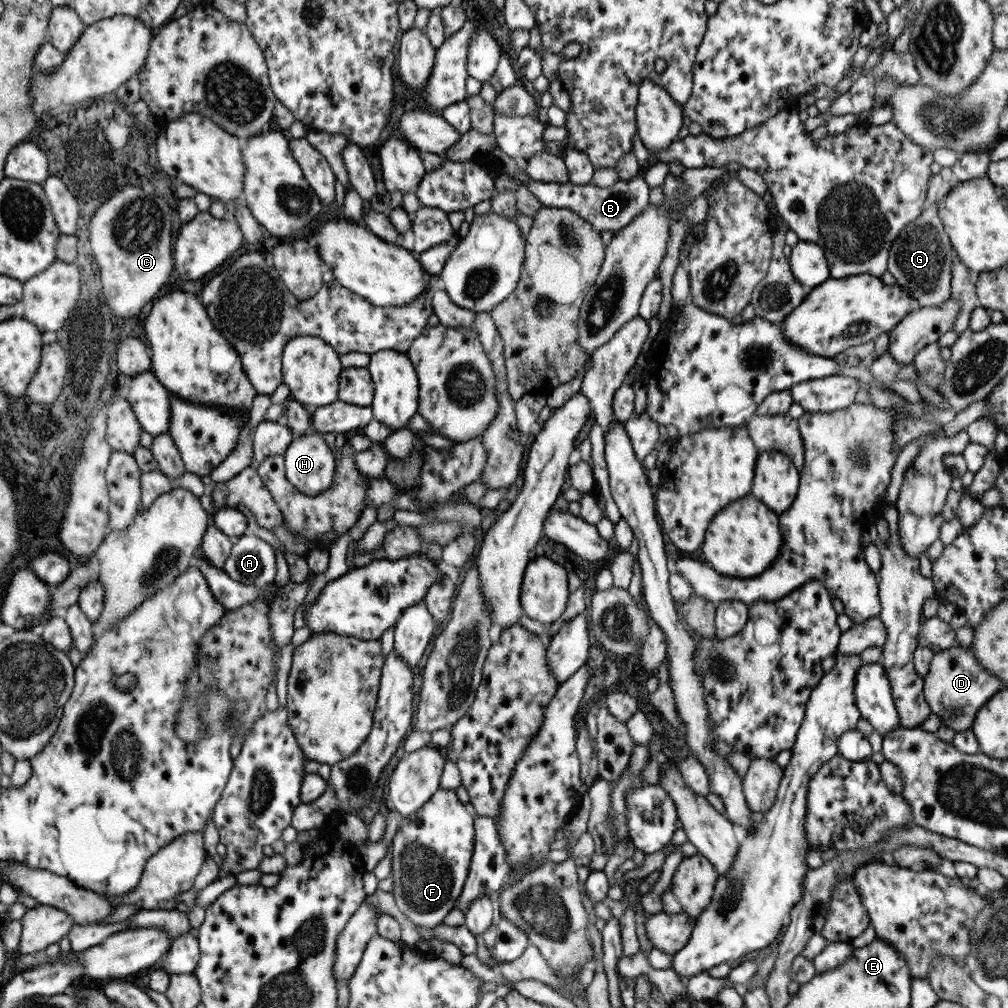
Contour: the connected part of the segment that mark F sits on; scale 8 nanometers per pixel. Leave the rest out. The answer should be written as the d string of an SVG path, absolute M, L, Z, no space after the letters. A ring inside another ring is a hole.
M437 789L427 802L415 812L402 816L402 824L391 839L391 896L401 914L404 914L416 927L433 928L444 922L445 915L453 908L453 901L461 892L466 880L472 855L474 828L471 814L455 797L455 791Z

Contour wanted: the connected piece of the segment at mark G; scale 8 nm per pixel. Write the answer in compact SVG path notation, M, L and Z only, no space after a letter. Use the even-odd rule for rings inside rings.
M936 203L925 205L915 220L908 222L892 243L886 261L886 270L920 307L940 305L950 296L951 257L954 251L938 217Z

